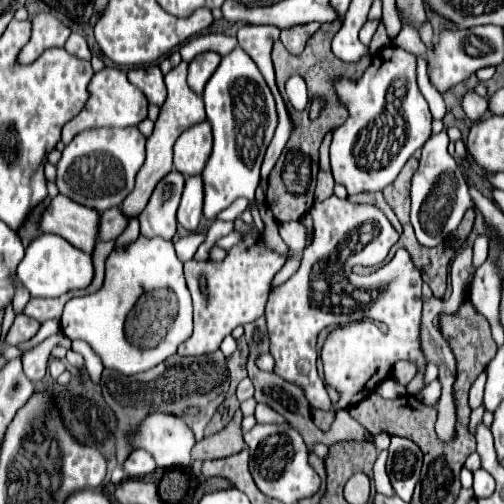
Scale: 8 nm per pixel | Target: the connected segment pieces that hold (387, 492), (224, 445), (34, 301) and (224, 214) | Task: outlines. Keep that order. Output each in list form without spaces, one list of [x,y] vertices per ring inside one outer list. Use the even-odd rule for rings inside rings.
[[[382,450],[382,452],[378,454],[378,460],[376,460],[376,464],[374,464],[374,486],[376,486],[376,492],[392,498],[392,496],[396,496],[396,494],[394,494],[392,484],[390,484],[390,478],[388,478],[386,470],[387,458],[387,450]]]
[[[238,410],[232,422],[224,430],[200,440],[192,448],[192,458],[194,460],[216,460],[216,458],[226,458],[226,456],[238,454],[240,450],[246,450],[240,424],[242,424],[242,412]]]
[[[64,294],[60,298],[30,298],[24,314],[38,322],[46,322],[50,318],[58,318],[64,310],[64,304],[72,298],[72,294]]]
[[[238,198],[238,200],[234,200],[226,210],[222,210],[220,214],[218,214],[218,220],[236,220],[246,208],[248,208],[248,198]]]

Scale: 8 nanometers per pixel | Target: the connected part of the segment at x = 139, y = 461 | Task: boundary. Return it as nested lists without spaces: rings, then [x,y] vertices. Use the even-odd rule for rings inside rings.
[[[134,450],[128,460],[124,462],[124,470],[128,472],[128,476],[132,478],[142,478],[150,472],[154,472],[156,464],[154,464],[154,458],[152,454],[148,454],[146,450]]]

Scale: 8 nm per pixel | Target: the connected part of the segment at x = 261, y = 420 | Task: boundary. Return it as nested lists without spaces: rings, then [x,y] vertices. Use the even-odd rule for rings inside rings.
[[[258,404],[254,414],[256,414],[258,424],[278,424],[278,422],[286,422],[280,414],[276,414],[276,410],[272,410],[272,408],[264,406],[264,404]]]

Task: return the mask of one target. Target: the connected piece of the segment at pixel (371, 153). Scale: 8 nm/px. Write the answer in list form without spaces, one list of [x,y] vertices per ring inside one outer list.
[[[386,46],[372,56],[368,70],[360,76],[358,82],[340,80],[336,84],[336,90],[342,104],[348,108],[348,120],[334,130],[334,140],[330,146],[334,180],[344,184],[350,196],[358,192],[384,190],[388,184],[396,180],[406,160],[422,148],[432,130],[432,114],[416,86],[416,56],[408,54],[398,46]]]

